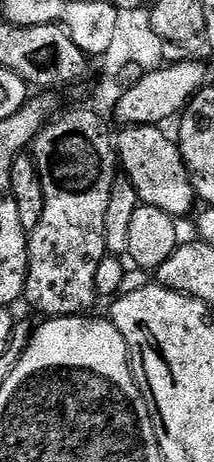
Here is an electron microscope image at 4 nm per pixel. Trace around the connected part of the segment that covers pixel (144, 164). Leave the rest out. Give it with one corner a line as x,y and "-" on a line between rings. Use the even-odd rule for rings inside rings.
162,126
128,127
117,135
117,159
122,174
137,189
140,204
156,207
173,217
187,215
197,203
195,186
191,183
191,172
179,151
178,142
163,132

